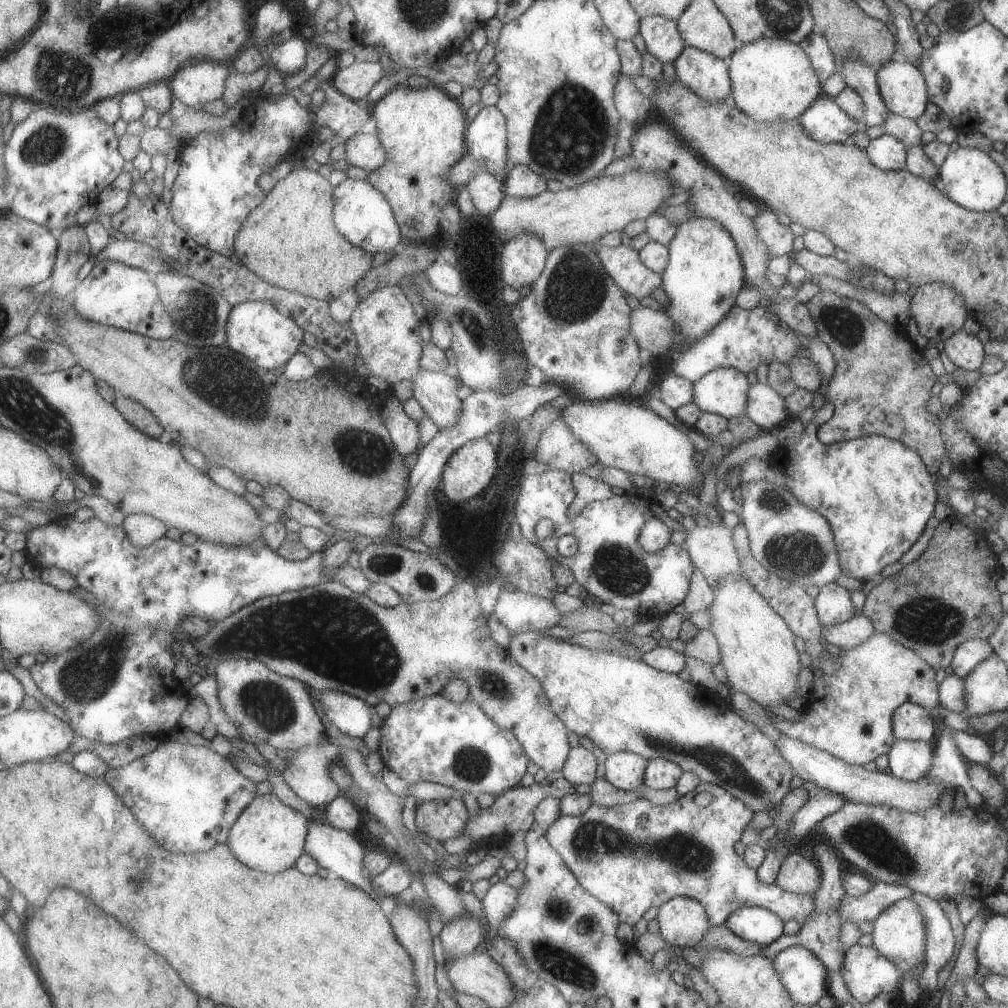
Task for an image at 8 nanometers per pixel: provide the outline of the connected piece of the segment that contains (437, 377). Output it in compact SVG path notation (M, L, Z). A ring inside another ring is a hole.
M420 368L411 380L414 382L415 400L439 430L452 429L460 424L466 391L457 376Z

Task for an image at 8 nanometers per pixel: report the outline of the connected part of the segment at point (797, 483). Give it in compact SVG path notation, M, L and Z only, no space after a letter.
M825 400L811 422L804 426L799 440L781 447L769 467L777 468L784 474L785 487L803 506L820 514L827 521L833 533L841 573L858 581L867 580L881 572L887 564L899 561L919 535L929 531L926 524L937 502L934 477L927 472L926 466L914 450L881 435L867 435L831 444L822 443L816 437L816 432L833 413L833 404Z

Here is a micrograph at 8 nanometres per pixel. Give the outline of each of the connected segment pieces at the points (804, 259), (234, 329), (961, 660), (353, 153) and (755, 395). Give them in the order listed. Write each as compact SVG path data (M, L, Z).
M805 247L799 251L792 251L794 262L802 266L806 274L817 276L832 276L839 280L846 281L848 279L848 270L851 268L849 264L839 262L833 257L822 257Z
M245 301L234 307L230 314L228 344L231 349L248 356L267 370L275 370L299 353L305 331L283 309L269 301Z
M969 639L962 642L953 653L950 667L953 675L964 679L968 672L971 672L977 664L989 658L994 652L988 641Z
M359 133L347 142L343 142L343 145L346 150L345 160L366 172L381 168L388 159L381 139L372 139L367 133Z
M758 382L748 388L745 412L759 428L770 432L792 418L784 398L769 385Z

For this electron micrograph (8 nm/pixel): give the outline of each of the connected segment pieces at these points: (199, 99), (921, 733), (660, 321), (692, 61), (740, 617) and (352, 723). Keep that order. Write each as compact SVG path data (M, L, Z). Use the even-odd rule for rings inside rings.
M199 60L175 74L171 82L175 97L198 111L225 94L226 82L232 70L230 64L214 60Z
M915 703L900 704L892 714L892 733L897 741L927 741L938 725L921 705Z
M639 305L628 314L628 333L639 350L647 350L657 356L665 352L672 343L672 321L661 311Z
M683 47L672 62L677 81L707 102L723 102L730 93L725 60L693 47Z
M727 574L713 589L713 601L709 606L709 630L715 635L720 663L727 677L730 690L742 692L754 700L761 708L784 704L788 698L795 697L797 674L799 674L799 653L794 645L795 636L785 621L755 592L755 589L741 575Z
M335 691L321 694L320 700L325 719L342 732L362 739L373 728L373 709L365 700Z

